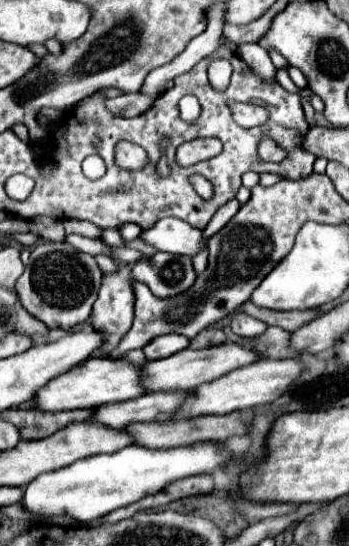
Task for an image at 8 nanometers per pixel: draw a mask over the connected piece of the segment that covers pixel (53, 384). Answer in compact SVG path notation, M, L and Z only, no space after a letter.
M90 357L84 363L76 365L74 369L50 379L48 385L36 391L34 403L36 409L40 411L56 413L68 409L92 409L102 403L140 397L142 393L140 393L140 381L136 381L136 373L140 373L140 369L128 365L126 361L110 357Z

